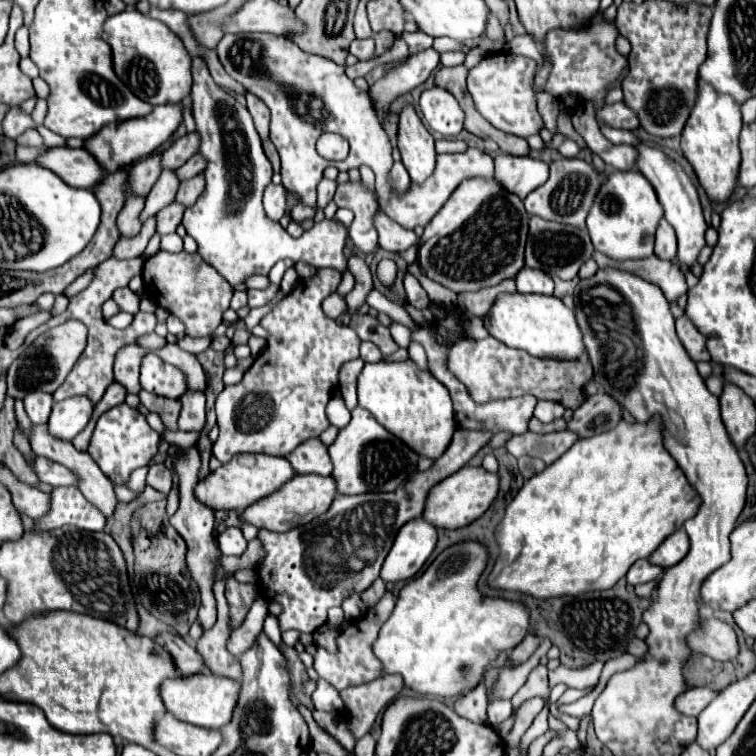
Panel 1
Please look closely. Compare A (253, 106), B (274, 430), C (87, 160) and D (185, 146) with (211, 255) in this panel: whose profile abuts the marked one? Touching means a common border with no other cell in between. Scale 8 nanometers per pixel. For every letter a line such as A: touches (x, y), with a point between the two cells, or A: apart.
A: touches (252, 120)
B: touches (330, 267)
C: apart
D: touches (200, 141)

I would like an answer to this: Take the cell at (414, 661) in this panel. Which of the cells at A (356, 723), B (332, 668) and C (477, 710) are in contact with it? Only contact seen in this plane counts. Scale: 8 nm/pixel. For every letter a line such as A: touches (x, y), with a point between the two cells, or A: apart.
A: touches (396, 674)
B: touches (378, 636)
C: touches (468, 691)

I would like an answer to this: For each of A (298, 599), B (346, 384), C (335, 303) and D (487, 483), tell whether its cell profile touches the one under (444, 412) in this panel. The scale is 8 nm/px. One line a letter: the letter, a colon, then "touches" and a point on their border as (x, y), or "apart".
A: touches (448, 445)
B: touches (357, 383)
C: apart
D: apart

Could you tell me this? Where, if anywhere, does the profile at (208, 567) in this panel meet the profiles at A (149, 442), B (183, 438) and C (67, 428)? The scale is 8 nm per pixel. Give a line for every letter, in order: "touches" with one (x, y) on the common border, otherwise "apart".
A: apart
B: touches (188, 447)
C: apart

